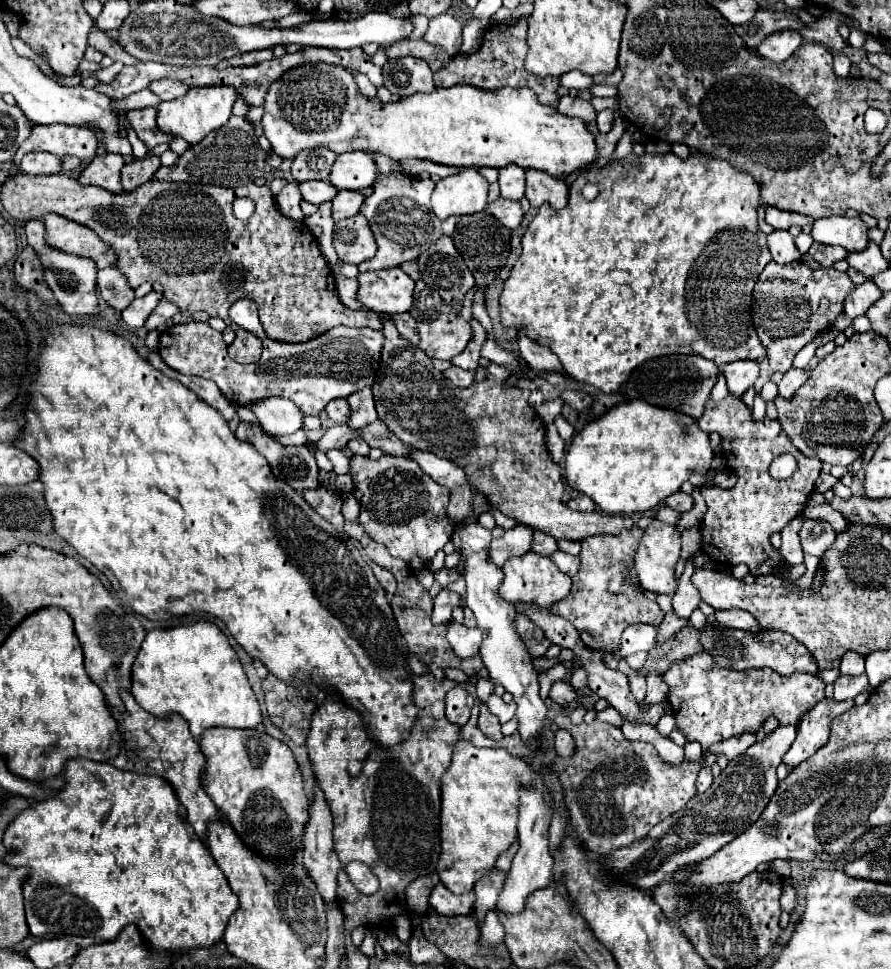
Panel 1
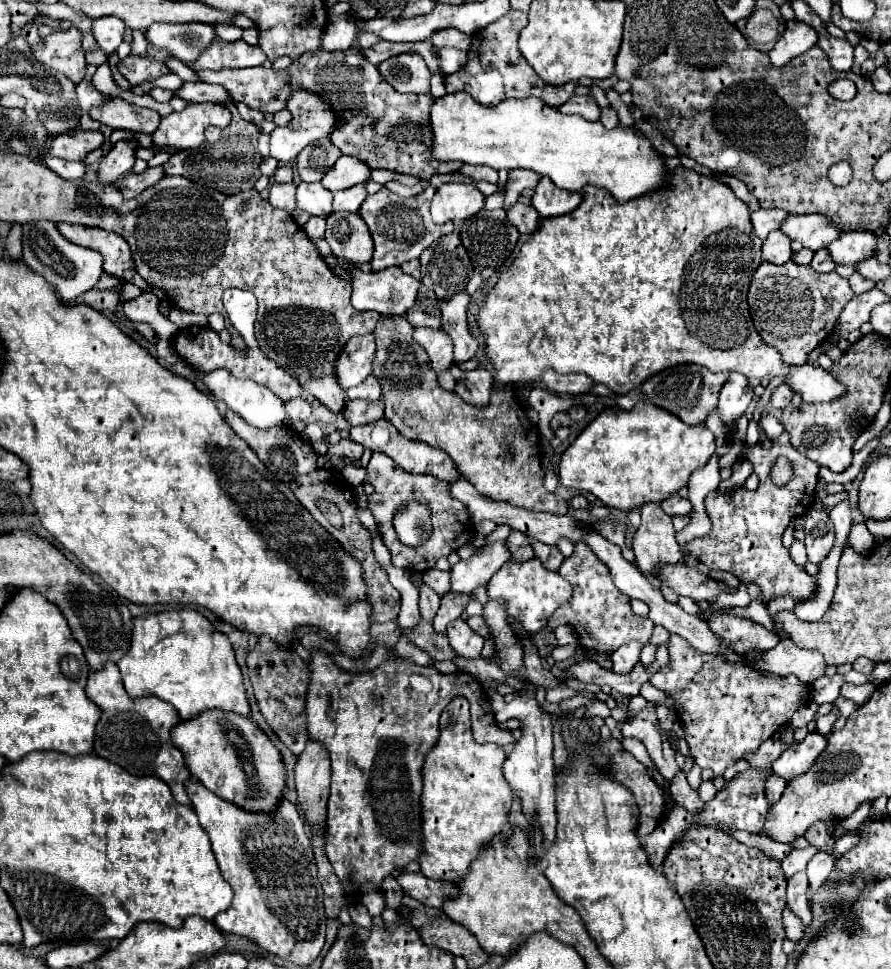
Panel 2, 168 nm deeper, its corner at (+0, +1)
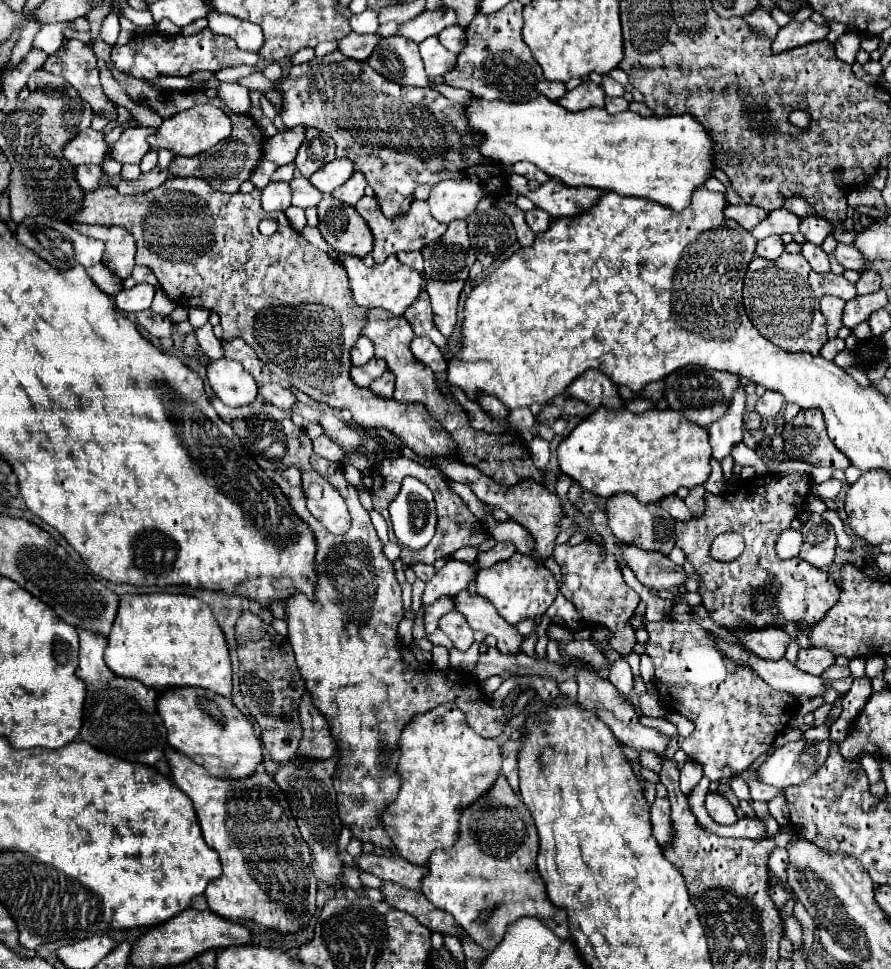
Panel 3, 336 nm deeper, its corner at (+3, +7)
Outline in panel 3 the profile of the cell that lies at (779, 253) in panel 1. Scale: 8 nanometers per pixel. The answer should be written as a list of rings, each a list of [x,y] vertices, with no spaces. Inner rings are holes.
[[[768,236],[756,244],[756,256],[776,260],[784,252],[784,242],[780,236]]]

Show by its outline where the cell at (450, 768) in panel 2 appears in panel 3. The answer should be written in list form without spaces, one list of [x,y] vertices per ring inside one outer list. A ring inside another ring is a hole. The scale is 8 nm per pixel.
[[[444,704],[428,714],[416,716],[400,736],[402,746],[402,758],[400,758],[400,776],[404,778],[402,788],[398,792],[398,798],[392,806],[388,806],[386,814],[382,816],[386,834],[392,838],[396,850],[402,854],[402,858],[410,860],[418,866],[428,866],[428,858],[434,850],[450,850],[456,844],[456,838],[460,834],[458,822],[460,822],[460,810],[464,806],[472,806],[476,798],[484,798],[488,794],[486,790],[492,790],[496,784],[496,778],[502,774],[502,754],[496,740],[488,740],[478,736],[468,724],[466,716],[458,710],[456,704]]]

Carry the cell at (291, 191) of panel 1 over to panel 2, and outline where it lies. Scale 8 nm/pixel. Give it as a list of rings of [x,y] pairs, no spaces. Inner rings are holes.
[[[273,182],[271,188],[269,188],[267,202],[273,208],[281,208],[281,210],[293,214],[293,210],[295,210],[295,188],[297,188],[295,182],[289,182],[289,184]]]

